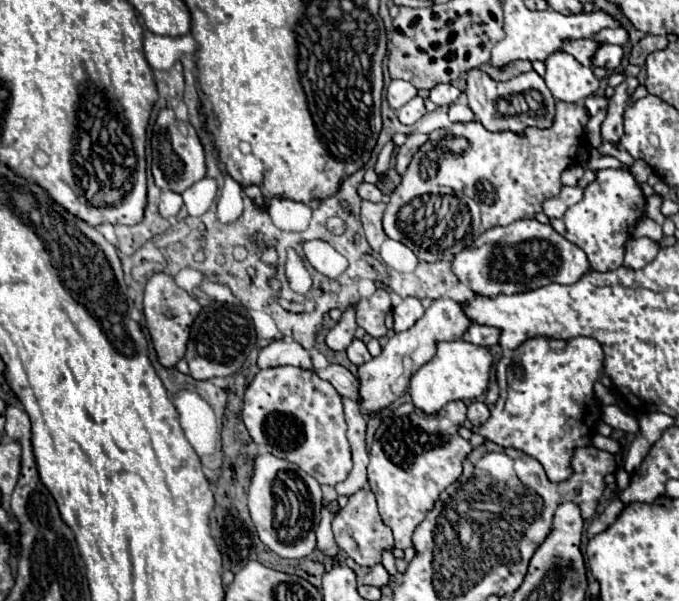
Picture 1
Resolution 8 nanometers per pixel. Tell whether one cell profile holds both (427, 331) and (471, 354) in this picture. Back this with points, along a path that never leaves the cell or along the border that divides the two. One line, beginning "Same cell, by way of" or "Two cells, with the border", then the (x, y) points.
Two cells, with the border (408, 393), (411, 377), (425, 363), (433, 359), (437, 343), (441, 341), (453, 342), (463, 338)

